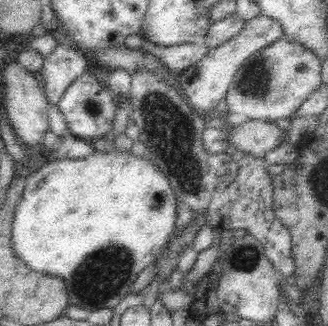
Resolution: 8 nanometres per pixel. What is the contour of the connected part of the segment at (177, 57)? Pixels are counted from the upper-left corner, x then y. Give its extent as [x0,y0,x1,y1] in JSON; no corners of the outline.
[142,39,209,73]

